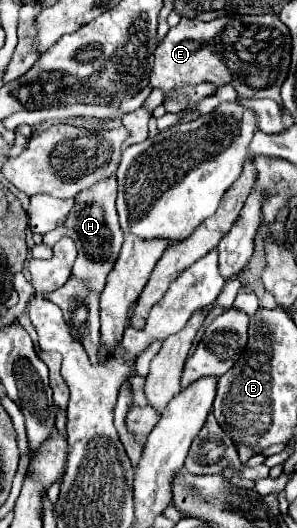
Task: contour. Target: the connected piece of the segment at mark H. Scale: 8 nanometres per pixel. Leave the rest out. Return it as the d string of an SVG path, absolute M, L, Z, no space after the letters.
M109 177L107 181L97 183L89 191L79 193L75 199L77 205L73 207L65 225L43 235L43 243L47 247L53 247L61 237L71 237L77 243L77 251L79 251L77 261L73 265L73 277L79 277L79 281L87 281L89 289L101 293L103 285L107 283L107 273L111 273L111 265L115 265L119 257L119 249L123 247L123 231L119 229L119 217L115 209L117 181L115 177Z

